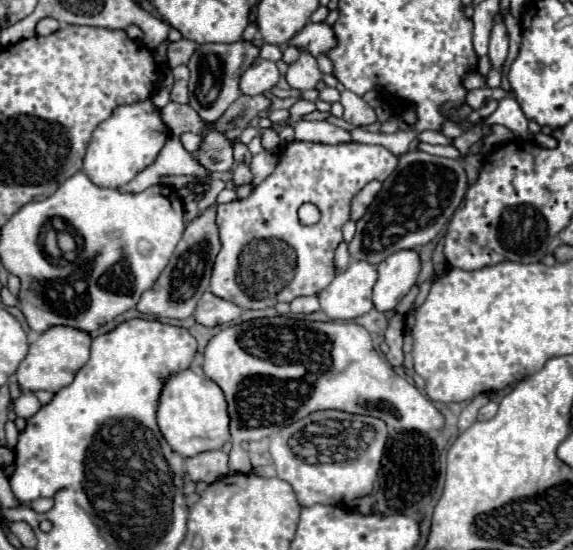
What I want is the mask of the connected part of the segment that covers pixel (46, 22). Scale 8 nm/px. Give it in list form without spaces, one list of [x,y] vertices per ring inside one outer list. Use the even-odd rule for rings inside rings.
[[[43,18],[39,24],[37,24],[37,34],[53,34],[61,28],[61,24],[53,18]]]

